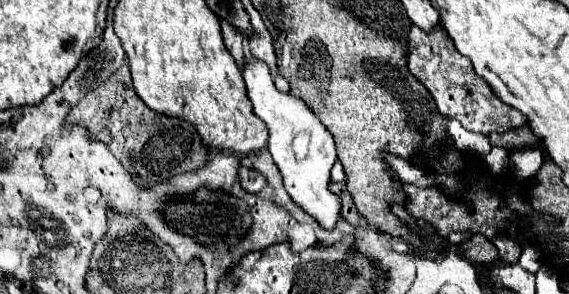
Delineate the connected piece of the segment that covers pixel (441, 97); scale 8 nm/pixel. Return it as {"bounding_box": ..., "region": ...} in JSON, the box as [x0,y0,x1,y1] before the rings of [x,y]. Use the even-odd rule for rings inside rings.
{"bounding_box":[406,26,528,136],"region":[[[412,26],[408,34],[406,62],[410,74],[418,78],[432,94],[436,110],[446,118],[456,118],[466,130],[488,136],[492,132],[506,132],[528,124],[528,118],[522,112],[514,110],[512,106],[504,104],[494,96],[488,82],[482,82],[482,78],[474,72],[472,62],[466,56],[458,54],[452,38],[446,34],[442,26],[436,26],[430,32]]]}

